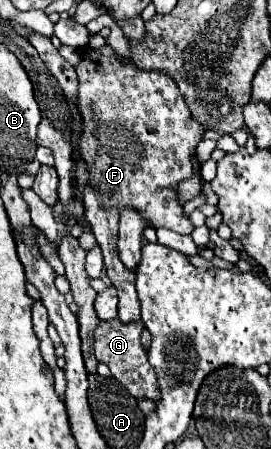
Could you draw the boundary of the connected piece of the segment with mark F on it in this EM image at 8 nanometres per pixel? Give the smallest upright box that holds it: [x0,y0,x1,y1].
[77,46,205,234]

